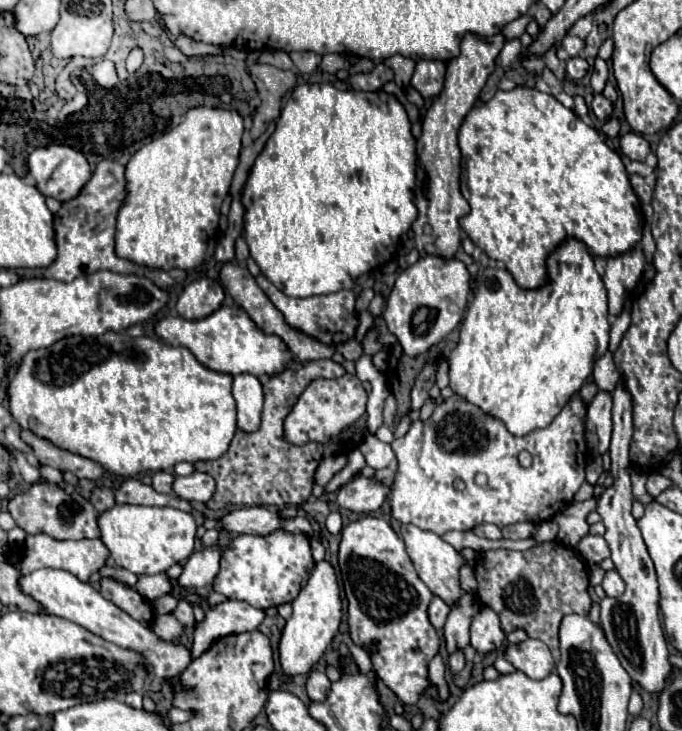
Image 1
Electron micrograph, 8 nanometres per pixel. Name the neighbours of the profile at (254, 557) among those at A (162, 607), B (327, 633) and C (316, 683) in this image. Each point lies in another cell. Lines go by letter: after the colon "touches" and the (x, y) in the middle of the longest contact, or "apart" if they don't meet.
A: apart
B: touches (296, 596)
C: apart

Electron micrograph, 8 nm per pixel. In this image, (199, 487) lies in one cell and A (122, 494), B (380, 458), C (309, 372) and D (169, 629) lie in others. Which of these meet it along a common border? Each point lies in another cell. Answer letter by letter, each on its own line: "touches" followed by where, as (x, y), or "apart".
A: touches (180, 498)
B: apart
C: touches (212, 479)
D: apart

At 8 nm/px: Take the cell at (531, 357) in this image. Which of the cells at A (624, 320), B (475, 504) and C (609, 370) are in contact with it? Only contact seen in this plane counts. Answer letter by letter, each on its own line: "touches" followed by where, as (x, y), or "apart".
A: touches (609, 335)
B: touches (504, 422)
C: touches (596, 360)

